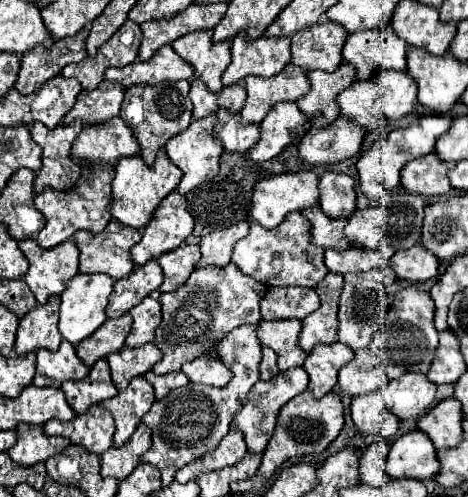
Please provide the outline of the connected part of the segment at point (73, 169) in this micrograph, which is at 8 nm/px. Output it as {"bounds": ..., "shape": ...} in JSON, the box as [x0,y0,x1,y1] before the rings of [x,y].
{"bounds":[30,120,82,194],"shape":[[[76,120],[70,126],[56,126],[54,130],[44,124],[34,124],[30,134],[42,148],[42,170],[34,178],[34,192],[40,194],[46,188],[72,190],[80,176],[80,166],[70,158],[70,148],[82,130],[82,122]]]}

